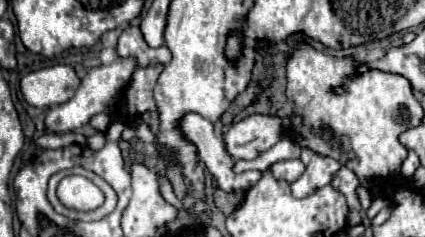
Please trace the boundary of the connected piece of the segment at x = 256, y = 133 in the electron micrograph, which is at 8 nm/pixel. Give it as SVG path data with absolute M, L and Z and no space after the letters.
M250 115L238 123L232 123L228 133L224 133L224 145L236 161L254 159L286 135L288 133L282 129L278 117Z

